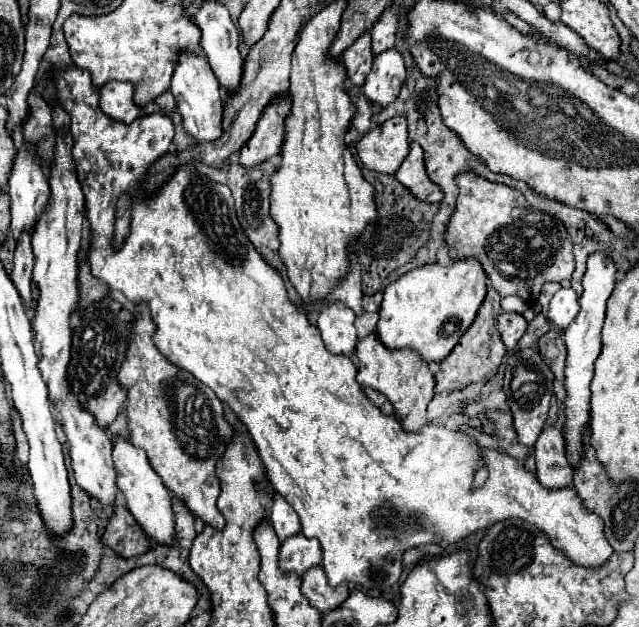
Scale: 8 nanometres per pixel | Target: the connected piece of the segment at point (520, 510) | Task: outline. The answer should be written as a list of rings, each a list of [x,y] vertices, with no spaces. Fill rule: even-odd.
[[[61,67],[61,69],[53,69],[53,71],[45,71],[41,75],[41,79],[37,81],[35,89],[29,95],[29,115],[23,121],[23,139],[27,145],[35,147],[35,155],[41,159],[43,167],[49,167],[49,163],[53,163],[53,151],[55,151],[55,135],[57,131],[53,129],[53,113],[51,113],[51,101],[45,101],[43,91],[45,85],[53,83],[55,85],[55,103],[71,117],[71,137],[73,137],[73,161],[77,167],[77,177],[79,183],[83,187],[85,193],[85,209],[87,209],[87,219],[91,225],[91,249],[89,249],[89,265],[91,265],[91,273],[93,277],[101,279],[103,283],[109,285],[111,291],[121,291],[133,305],[145,305],[151,311],[153,323],[157,325],[155,331],[155,343],[159,347],[159,351],[177,367],[193,373],[201,383],[205,383],[207,387],[211,387],[217,397],[231,407],[231,411],[237,415],[237,419],[241,423],[245,423],[247,433],[251,435],[253,443],[257,445],[257,451],[263,459],[265,465],[265,473],[267,479],[273,483],[275,491],[279,495],[283,495],[283,499],[297,511],[299,519],[301,519],[301,533],[305,537],[315,537],[321,543],[323,549],[323,569],[327,573],[327,579],[333,587],[341,585],[341,583],[353,583],[359,585],[363,589],[379,589],[379,591],[389,591],[395,583],[399,583],[399,577],[403,573],[403,555],[407,549],[411,547],[419,547],[425,543],[445,543],[445,545],[453,545],[461,539],[465,539],[467,535],[485,529],[487,525],[493,525],[497,521],[505,521],[505,519],[525,519],[533,525],[537,525],[543,533],[547,533],[549,541],[553,543],[553,547],[561,549],[573,563],[577,563],[579,567],[587,567],[587,569],[597,569],[603,567],[611,555],[613,555],[613,547],[609,547],[609,541],[605,539],[605,523],[601,523],[599,515],[593,515],[593,511],[585,511],[585,505],[581,503],[581,499],[577,499],[577,491],[573,487],[567,489],[555,489],[549,491],[545,487],[539,485],[537,477],[529,471],[525,471],[525,467],[515,461],[513,457],[499,453],[495,449],[483,449],[479,451],[479,445],[457,431],[449,431],[447,427],[439,427],[439,425],[425,425],[421,431],[417,433],[405,433],[397,421],[397,417],[393,415],[383,415],[373,403],[367,401],[361,385],[355,381],[357,375],[357,367],[353,365],[353,361],[345,355],[329,355],[329,351],[325,349],[321,335],[317,331],[317,327],[309,325],[305,313],[297,311],[297,307],[289,301],[285,285],[281,275],[269,267],[261,255],[255,251],[255,247],[251,245],[251,241],[245,237],[237,217],[235,217],[235,209],[233,209],[233,195],[231,189],[225,185],[219,185],[215,181],[211,181],[209,177],[197,173],[195,169],[183,165],[179,167],[169,179],[167,183],[163,183],[161,187],[157,187],[155,191],[145,191],[143,189],[143,181],[145,181],[145,173],[149,173],[151,165],[161,159],[165,153],[168,152],[169,147],[173,141],[173,123],[167,115],[155,113],[155,115],[143,115],[139,119],[135,119],[133,123],[117,123],[115,119],[109,119],[109,115],[105,115],[97,103],[97,89],[93,89],[91,83],[91,75],[89,71],[81,71],[79,67]],[[121,195],[129,195],[131,197],[131,229],[129,235],[125,239],[125,243],[121,245],[121,249],[115,249],[113,245],[113,235],[115,235],[115,203],[119,201]],[[481,455],[487,461],[489,467],[489,477],[485,481],[483,487],[473,489],[473,475],[477,471],[477,467],[481,465]]]

